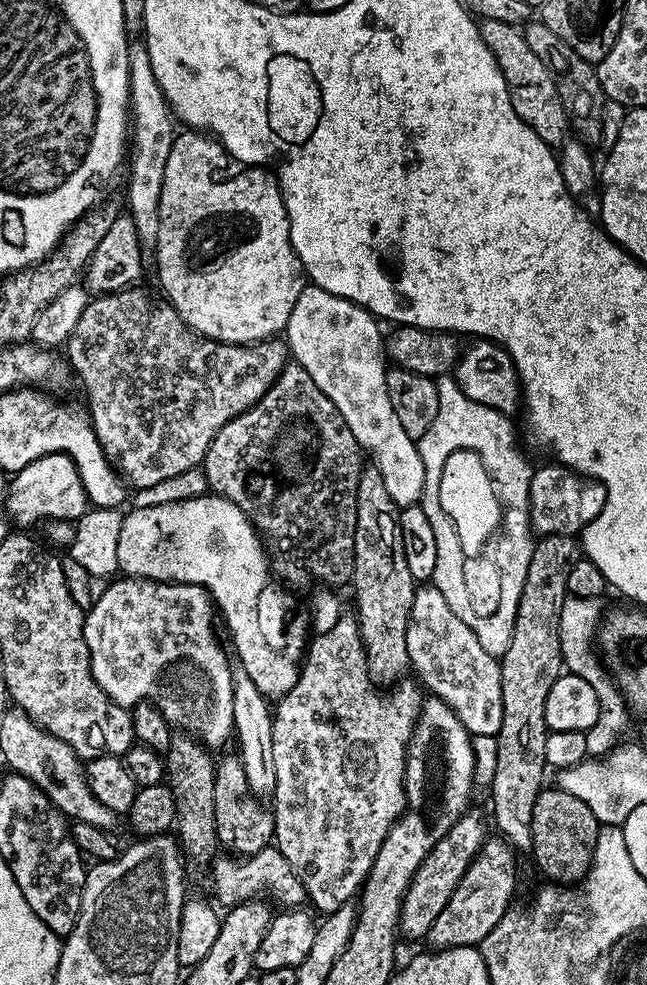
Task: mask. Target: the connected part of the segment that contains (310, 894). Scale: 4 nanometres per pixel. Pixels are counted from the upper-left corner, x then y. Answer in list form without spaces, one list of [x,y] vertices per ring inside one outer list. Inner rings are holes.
[[[341,615],[340,620],[338,622],[334,622],[334,626],[329,630],[329,632],[321,632],[315,638],[317,640],[314,641],[313,644],[311,641],[310,647],[307,649],[306,663],[303,665],[300,677],[298,678],[298,682],[291,690],[289,690],[288,693],[286,693],[286,695],[279,697],[277,704],[280,705],[275,705],[274,708],[274,715],[272,717],[272,745],[274,746],[274,774],[276,775],[276,790],[270,807],[272,809],[272,816],[274,819],[276,819],[276,834],[274,837],[275,847],[280,849],[281,854],[283,854],[283,856],[286,858],[286,862],[290,862],[290,866],[294,870],[294,874],[302,882],[304,893],[307,896],[307,899],[310,901],[310,904],[312,900],[313,906],[311,905],[311,907],[315,909],[317,913],[320,911],[320,914],[327,914],[333,912],[334,910],[338,910],[343,906],[343,904],[349,903],[349,901],[351,901],[353,897],[355,897],[357,893],[363,889],[364,882],[367,880],[368,875],[370,874],[370,870],[374,866],[374,858],[378,858],[378,850],[382,844],[386,842],[386,834],[390,834],[390,830],[394,827],[394,825],[396,825],[397,820],[399,820],[401,814],[404,813],[404,809],[408,806],[406,790],[404,789],[404,762],[408,758],[408,741],[411,740],[412,732],[416,729],[416,723],[420,717],[420,706],[422,703],[422,695],[420,696],[420,692],[422,693],[422,688],[415,679],[405,678],[399,681],[399,683],[397,683],[395,687],[391,689],[391,692],[393,691],[392,696],[383,696],[383,694],[380,693],[383,691],[381,691],[377,685],[372,683],[372,678],[368,673],[368,659],[364,653],[364,643],[360,637],[360,626],[355,615]]]

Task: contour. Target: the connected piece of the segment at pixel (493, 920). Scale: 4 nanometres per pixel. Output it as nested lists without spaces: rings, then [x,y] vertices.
[[[503,838],[485,839],[480,852],[472,860],[462,874],[462,882],[458,882],[458,890],[450,894],[450,902],[443,908],[442,914],[434,918],[434,926],[430,926],[426,937],[433,949],[471,948],[479,946],[498,926],[500,919],[513,907],[512,895],[516,892],[516,859],[517,853],[511,844]]]

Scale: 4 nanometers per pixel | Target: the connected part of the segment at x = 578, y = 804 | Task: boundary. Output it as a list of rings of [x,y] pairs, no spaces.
[[[557,786],[545,787],[534,802],[534,818],[532,819],[532,851],[531,859],[536,859],[536,864],[548,875],[549,881],[560,886],[572,886],[585,879],[594,858],[594,848],[598,842],[601,822],[594,816],[590,806],[576,798],[574,794],[567,793]]]

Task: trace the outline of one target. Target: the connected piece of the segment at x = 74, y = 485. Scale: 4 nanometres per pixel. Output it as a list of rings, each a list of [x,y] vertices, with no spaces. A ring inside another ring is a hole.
[[[61,452],[38,458],[21,472],[15,473],[8,484],[6,503],[9,521],[20,530],[28,530],[31,524],[36,524],[39,520],[75,522],[90,508],[78,466],[74,466],[71,458]]]

